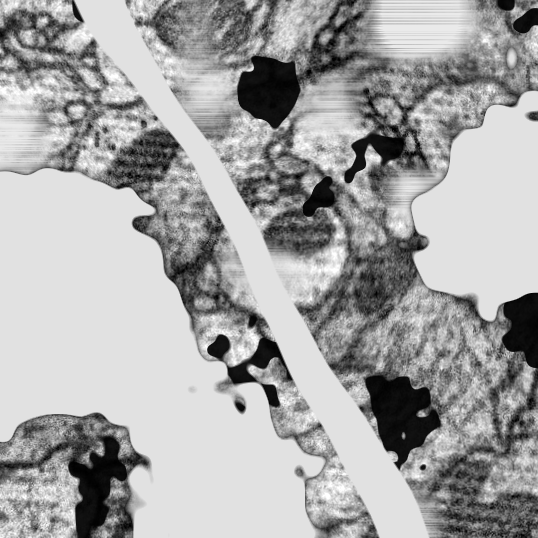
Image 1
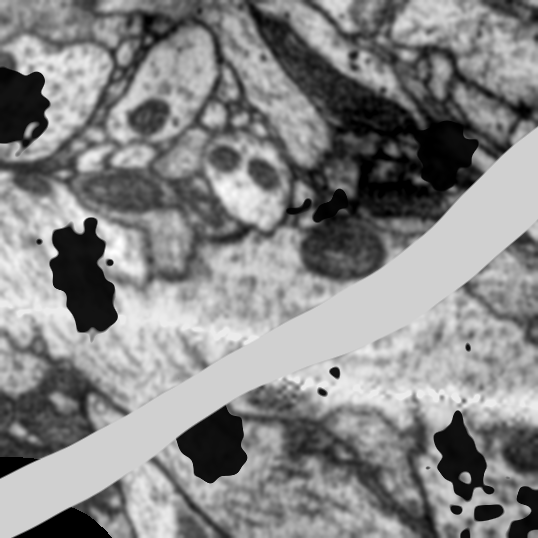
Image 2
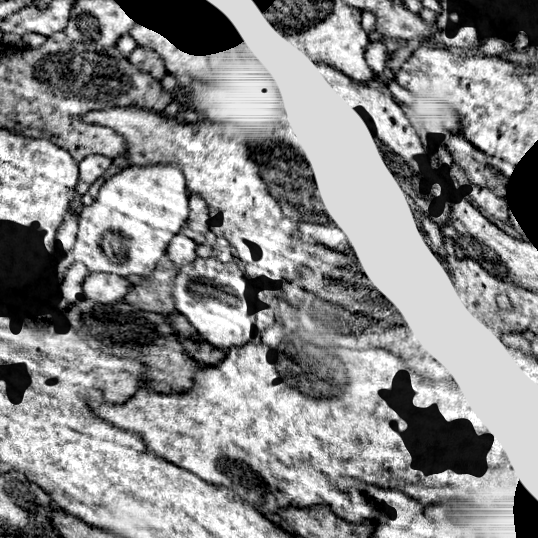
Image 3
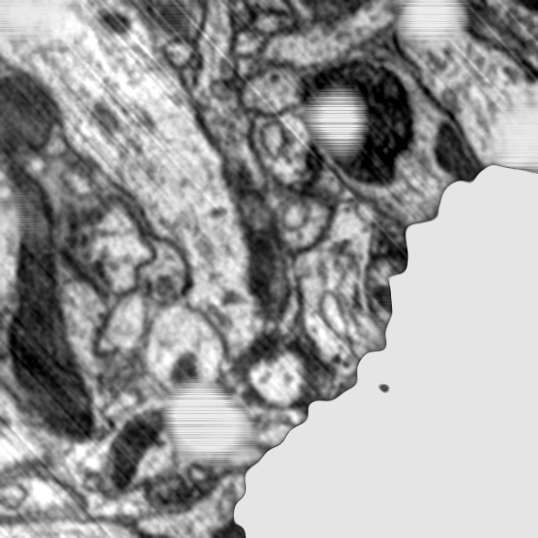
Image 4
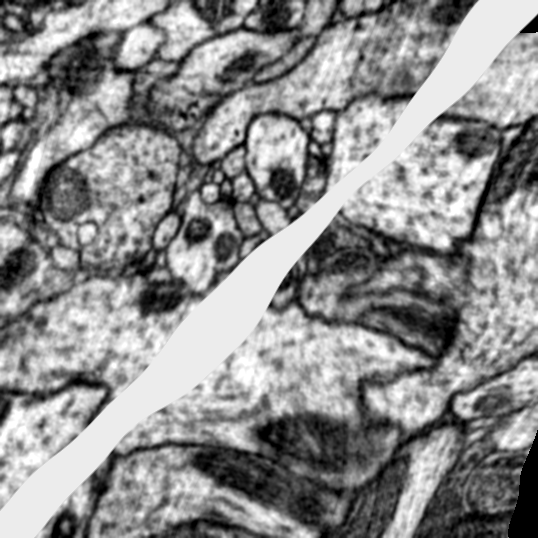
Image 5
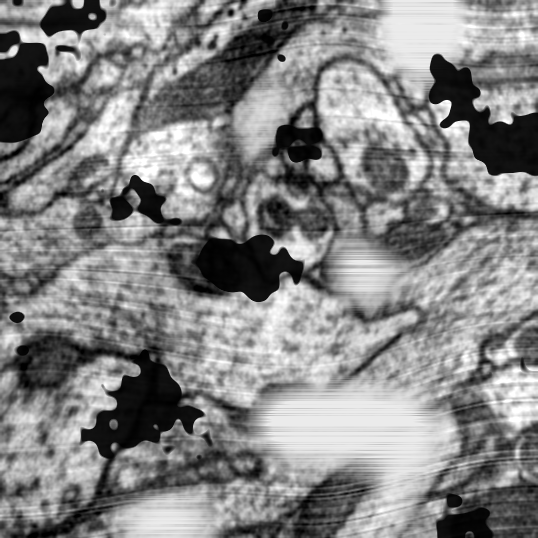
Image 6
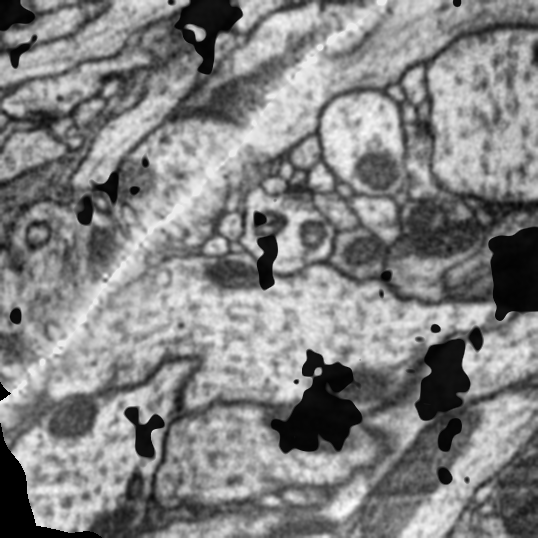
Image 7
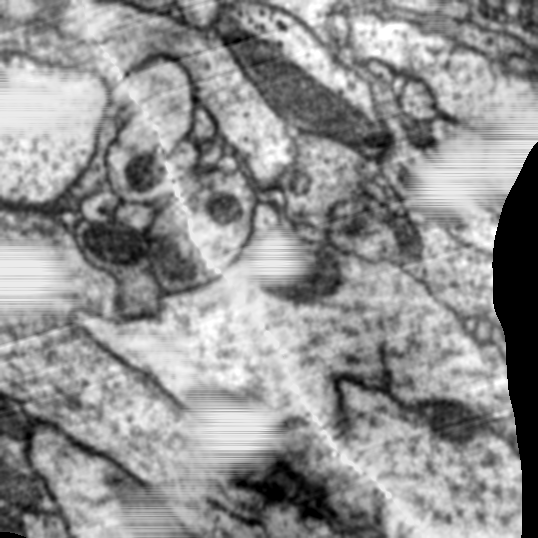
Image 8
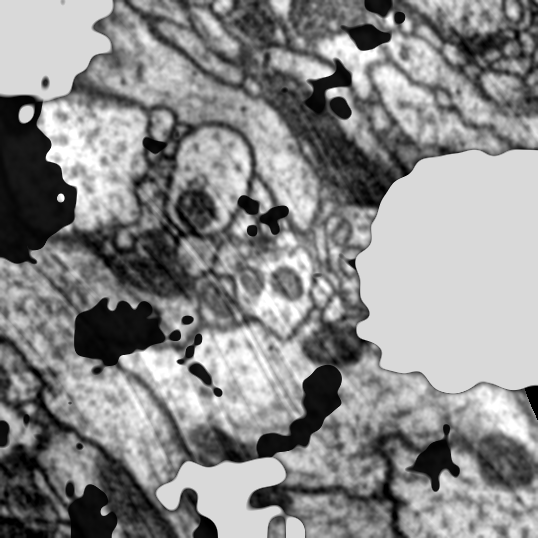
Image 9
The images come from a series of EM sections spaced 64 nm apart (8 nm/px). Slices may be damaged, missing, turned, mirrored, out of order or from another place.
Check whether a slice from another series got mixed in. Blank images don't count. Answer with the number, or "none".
4

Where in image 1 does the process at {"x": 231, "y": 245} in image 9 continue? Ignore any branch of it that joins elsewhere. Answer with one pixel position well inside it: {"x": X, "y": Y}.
{"x": 364, "y": 237}

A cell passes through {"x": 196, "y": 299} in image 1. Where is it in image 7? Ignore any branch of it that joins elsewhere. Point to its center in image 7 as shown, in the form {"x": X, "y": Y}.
{"x": 218, "y": 246}

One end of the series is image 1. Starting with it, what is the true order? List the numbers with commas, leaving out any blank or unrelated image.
1, 3, 2, 8, 6, 9, 7, 5

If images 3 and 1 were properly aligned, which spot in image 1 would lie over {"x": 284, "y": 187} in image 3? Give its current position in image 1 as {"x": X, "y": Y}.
{"x": 163, "y": 154}

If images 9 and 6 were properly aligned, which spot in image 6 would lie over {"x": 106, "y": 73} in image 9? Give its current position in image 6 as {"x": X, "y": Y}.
{"x": 470, "y": 57}

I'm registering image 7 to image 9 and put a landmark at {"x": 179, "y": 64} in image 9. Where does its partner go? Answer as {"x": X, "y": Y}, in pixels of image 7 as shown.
{"x": 397, "y": 21}

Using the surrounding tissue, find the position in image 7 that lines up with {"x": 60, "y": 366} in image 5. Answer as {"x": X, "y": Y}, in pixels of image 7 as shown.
{"x": 148, "y": 349}

